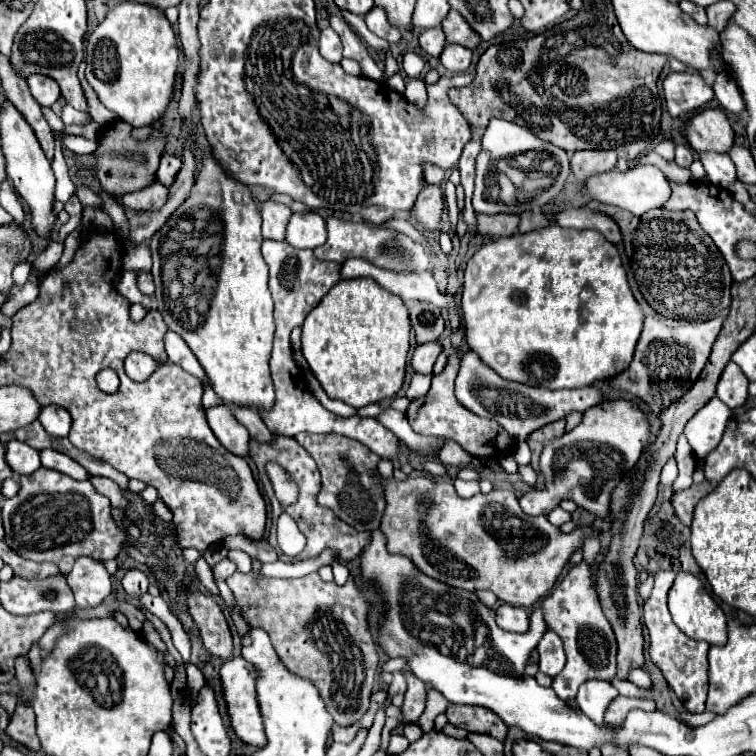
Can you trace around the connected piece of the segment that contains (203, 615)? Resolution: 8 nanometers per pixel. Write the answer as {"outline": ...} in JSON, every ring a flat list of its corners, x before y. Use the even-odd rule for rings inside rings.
{"outline":[[189,590,189,614,201,632,203,646,209,654,223,660,233,656,233,638,223,608,211,594]]}

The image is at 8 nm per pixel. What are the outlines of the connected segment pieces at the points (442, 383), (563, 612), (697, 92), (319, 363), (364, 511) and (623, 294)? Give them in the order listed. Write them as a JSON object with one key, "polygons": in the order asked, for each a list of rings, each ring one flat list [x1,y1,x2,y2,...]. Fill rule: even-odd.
{"polygons":[[[451,354,447,368,443,374,433,376,431,388,425,396,413,400,407,408,407,420,411,424,411,428,421,434,421,436,435,436,441,440,455,440,465,452,469,452,475,458,481,460,489,460,489,458,501,458,509,452,513,452,515,448,515,440,493,420,485,420,481,416,475,416,473,412,469,412,467,408,463,408,453,392,455,386,455,378,459,372,459,356]],[[581,560,577,566,573,566,567,576,561,580,561,584,553,590,551,596,547,596,541,602,545,610,545,622,549,628,553,628,559,638,563,640,565,654,567,654,567,664,561,674,553,678,551,688,561,700,571,700,577,696,577,690,583,682,591,678,601,678,609,680,615,676,617,664,615,664,615,654,617,654,617,642,615,634,611,630,611,624,607,622,605,614,601,612,599,596,595,590,595,578,593,578,593,568]],[[671,72,663,80,665,106,671,116,691,114,713,98,713,88,697,72]],[[371,278,341,280,337,286,333,286,333,290,329,290,329,296,325,296,319,306,305,318,301,342,303,356,327,396,331,400,341,400,353,408,363,408,385,398,395,398,403,386,407,372,407,354,411,348,409,312,399,296,387,292]],[[297,434,295,440,311,454,321,472,323,488,317,496,317,502,331,508,337,518,357,530,377,530,385,512,385,496,381,486,373,478,373,472,377,472,377,462,381,458,361,442,339,434]],[[551,224,551,226,541,228,541,230,533,230,533,232,527,232,527,234,513,234,513,236,499,238,499,240,493,240,489,244,485,244,467,262,463,296,461,296,461,310,463,310,467,342,469,342,471,350,475,354,479,354,481,360,487,366,491,366,499,376,503,376,507,380,521,382,521,384,531,384,531,386,543,386,543,388,549,388,549,390,587,386,587,384,593,384,597,380,603,380,603,378,609,378,609,376,615,376,615,374,627,370,627,366,633,358,637,338,641,334,641,326,643,326,643,310,641,310,639,302,635,300,635,296,629,288,627,274,625,274,619,250,609,240,605,240,603,234,597,232,597,230,573,230,573,228,567,230,567,228,561,228,557,224],[533,356,547,356,549,362,531,362]]]}

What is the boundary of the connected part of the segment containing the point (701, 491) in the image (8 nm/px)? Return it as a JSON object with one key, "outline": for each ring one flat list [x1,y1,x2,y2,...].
{"outline":[[703,482,703,484,693,484,689,490,683,490,679,494,673,494,671,496,671,502,673,502,673,508,675,508,675,514,679,516,679,520,689,526,691,524,691,516,693,516,693,508,695,504,707,496,709,492,713,490,711,482]]}

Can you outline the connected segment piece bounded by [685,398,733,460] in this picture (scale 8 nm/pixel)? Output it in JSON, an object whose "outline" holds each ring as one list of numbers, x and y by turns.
{"outline":[[713,398,689,420,685,436,699,460,705,460,707,454,717,448,731,414,733,412,719,398]]}

